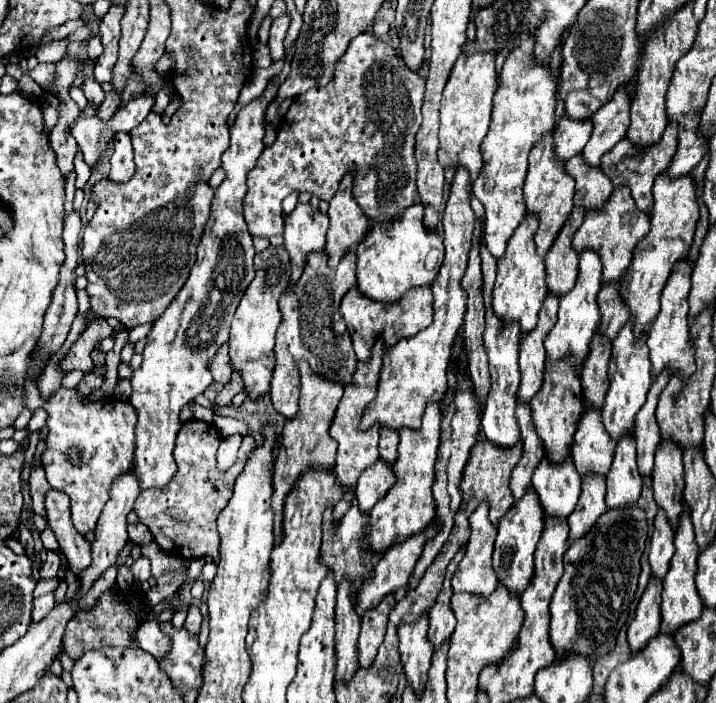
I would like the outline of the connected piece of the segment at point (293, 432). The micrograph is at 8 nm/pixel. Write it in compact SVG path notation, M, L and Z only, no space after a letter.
M306 362L298 364L300 368L300 382L302 382L302 390L300 390L300 410L294 418L286 420L284 430L282 430L282 440L280 440L280 450L276 456L276 464L274 464L274 494L272 494L272 510L274 510L274 534L276 534L276 542L282 540L282 508L284 508L284 496L288 496L288 492L294 488L296 478L300 478L302 472L306 472L310 466L316 468L332 468L334 466L334 456L336 456L336 440L330 436L330 424L336 412L336 406L344 394L344 384L342 382L334 382L334 380L326 380L324 376L316 374L314 370L310 370L310 366Z

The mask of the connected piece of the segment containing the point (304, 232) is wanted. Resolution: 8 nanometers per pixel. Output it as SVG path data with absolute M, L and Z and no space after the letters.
M298 204L284 220L284 246L290 254L292 276L290 284L296 284L302 276L306 254L322 250L326 244L328 216L314 210L312 204Z

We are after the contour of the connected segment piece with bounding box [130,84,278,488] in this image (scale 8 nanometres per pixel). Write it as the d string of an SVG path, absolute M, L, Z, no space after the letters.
M268 84L266 90L242 106L242 110L236 114L236 120L230 128L230 148L222 156L222 168L226 170L226 180L216 188L214 200L212 200L212 214L208 218L208 224L204 228L202 240L198 244L198 258L196 264L190 270L190 278L180 290L180 296L172 300L172 304L164 310L160 320L152 324L152 330L146 336L146 348L144 348L144 360L140 370L136 370L130 376L132 382L132 396L130 404L134 406L138 414L138 424L136 424L136 452L134 452L134 464L136 464L136 476L140 480L140 488L154 488L162 484L168 484L172 476L176 474L176 462L172 456L174 450L174 440L178 430L182 428L180 420L180 410L184 404L192 402L198 394L202 394L210 384L212 384L212 374L208 372L206 364L210 356L216 354L216 348L220 344L228 342L228 332L230 332L230 322L234 318L234 312L244 296L244 290L254 278L254 246L252 246L252 236L246 228L244 216L242 216L242 204L244 196L248 192L246 186L246 176L248 172L256 166L256 160L260 158L264 146L264 116L268 106L278 94L278 84Z

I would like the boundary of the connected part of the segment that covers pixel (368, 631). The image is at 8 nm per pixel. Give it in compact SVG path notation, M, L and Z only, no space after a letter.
M388 594L382 598L382 602L372 610L362 614L362 630L358 638L358 652L360 652L360 666L368 668L374 658L376 650L384 640L386 634L386 624L388 624L388 614L394 608L396 598L394 594Z

